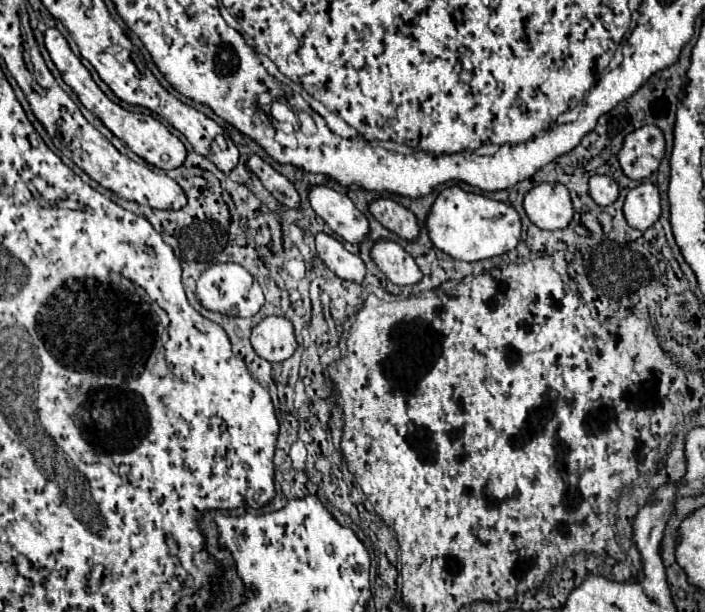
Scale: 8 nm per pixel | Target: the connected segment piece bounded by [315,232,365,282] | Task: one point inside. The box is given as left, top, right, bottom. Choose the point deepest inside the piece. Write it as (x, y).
(348, 266)

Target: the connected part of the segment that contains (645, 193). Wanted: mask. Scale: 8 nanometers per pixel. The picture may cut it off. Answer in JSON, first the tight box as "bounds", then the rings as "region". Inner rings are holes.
{"bounds":[625,182,661,230],"region":[[[651,182],[639,184],[637,188],[629,190],[625,198],[625,220],[631,228],[647,230],[653,226],[661,216],[661,204],[659,204],[659,192]]]}

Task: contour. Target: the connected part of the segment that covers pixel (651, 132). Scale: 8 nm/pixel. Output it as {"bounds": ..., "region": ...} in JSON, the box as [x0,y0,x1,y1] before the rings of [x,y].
{"bounds":[617,124,665,180],"region":[[[645,124],[625,136],[617,160],[627,178],[643,180],[657,170],[663,154],[665,154],[663,132],[653,124]]]}

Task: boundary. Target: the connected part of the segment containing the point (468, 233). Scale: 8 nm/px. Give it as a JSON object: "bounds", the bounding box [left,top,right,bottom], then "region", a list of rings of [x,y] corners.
{"bounds":[425,186,521,262],"region":[[[449,186],[437,194],[425,220],[431,242],[455,260],[475,262],[513,250],[521,236],[521,220],[511,204]]]}

